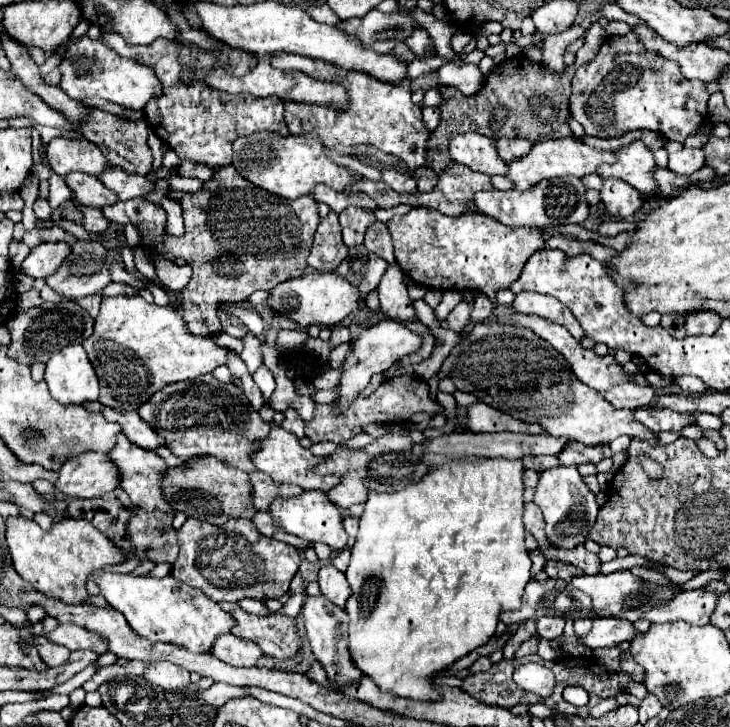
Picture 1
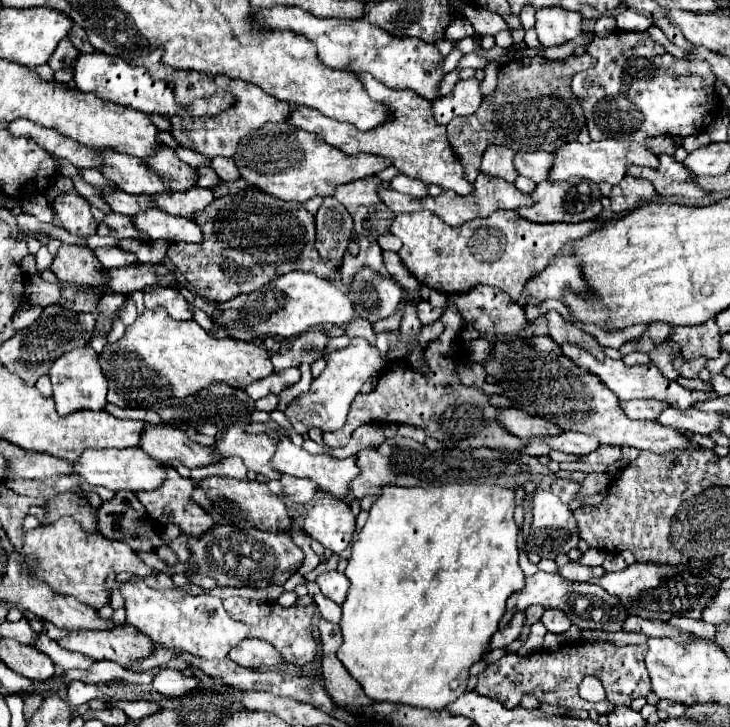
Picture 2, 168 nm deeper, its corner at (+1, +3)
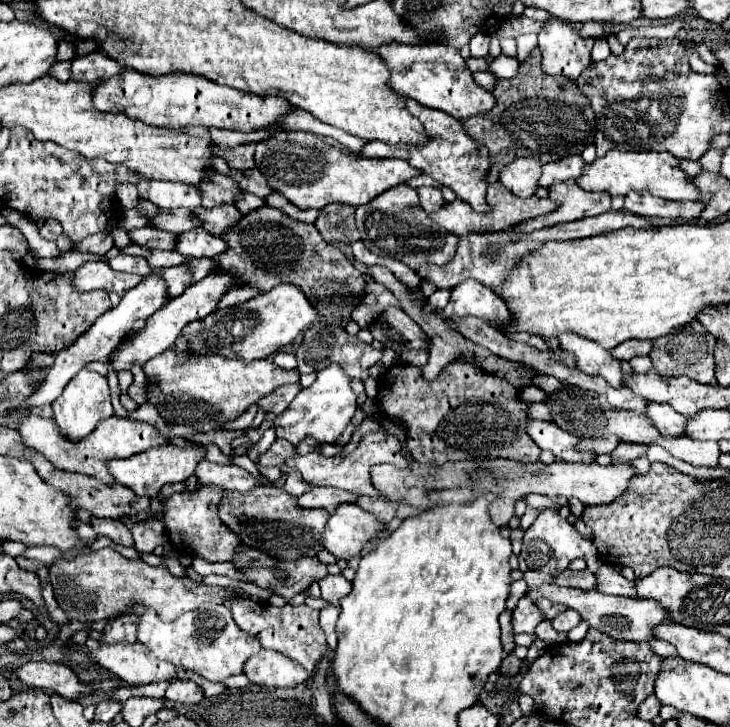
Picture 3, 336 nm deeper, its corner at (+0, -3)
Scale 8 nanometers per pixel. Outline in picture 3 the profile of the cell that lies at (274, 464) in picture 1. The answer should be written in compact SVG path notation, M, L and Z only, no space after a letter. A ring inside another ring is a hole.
M384 429L370 431L370 433L362 435L360 445L348 455L324 457L320 453L306 453L306 455L296 455L290 459L290 467L298 469L302 473L302 477L312 485L346 489L346 491L352 491L356 495L368 495L368 497L380 497L380 491L372 485L372 479L370 479L370 467L378 465L378 463L392 463L400 469L408 467L408 459L404 457L402 443L394 435L388 435Z

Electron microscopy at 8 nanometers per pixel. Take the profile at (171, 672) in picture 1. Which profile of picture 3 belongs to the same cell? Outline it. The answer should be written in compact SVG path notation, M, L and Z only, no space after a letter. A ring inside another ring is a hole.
M174 679L174 683L170 683L168 689L166 689L166 699L172 701L172 703L194 705L194 703L200 703L204 699L204 693L194 681Z

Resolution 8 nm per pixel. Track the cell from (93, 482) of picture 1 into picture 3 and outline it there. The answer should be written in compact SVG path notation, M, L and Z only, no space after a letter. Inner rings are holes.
M160 445L156 449L148 449L144 453L132 455L128 459L116 459L110 461L108 469L114 475L114 479L122 485L126 485L128 489L132 489L138 497L156 497L158 491L168 485L168 483L182 483L186 481L196 465L204 459L206 455L206 447L204 445L186 445L186 447L178 447L178 445Z

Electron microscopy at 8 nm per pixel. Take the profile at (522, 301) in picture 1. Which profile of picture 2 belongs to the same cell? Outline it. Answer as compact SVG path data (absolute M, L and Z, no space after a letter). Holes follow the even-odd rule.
M547 311L545 317L547 317L547 325L549 325L549 335L553 337L555 343L573 341L573 343L581 345L583 349L587 349L589 353L593 353L597 359L605 357L601 345L599 345L591 335L587 335L587 333L581 331L579 327L571 325L569 321L565 321L557 311Z

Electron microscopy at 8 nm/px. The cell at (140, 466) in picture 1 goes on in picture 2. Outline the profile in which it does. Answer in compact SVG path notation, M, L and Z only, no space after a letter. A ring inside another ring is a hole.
M165 465L165 471L167 471L167 479L161 483L161 487L157 487L153 491L137 491L135 493L137 499L143 503L143 507L147 509L147 513L153 519L157 519L161 525L177 523L185 535L197 535L197 533L205 533L205 529L211 529L213 519L199 505L193 505L193 501L191 501L191 491L197 483L181 477L171 465Z

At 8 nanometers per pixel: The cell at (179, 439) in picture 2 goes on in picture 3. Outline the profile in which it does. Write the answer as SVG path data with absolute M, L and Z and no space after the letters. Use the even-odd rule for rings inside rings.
M202 461L196 467L196 477L202 485L218 485L222 489L238 491L238 493L248 493L250 489L258 487L260 481L252 477L246 469L234 467L234 465L214 465L210 461Z

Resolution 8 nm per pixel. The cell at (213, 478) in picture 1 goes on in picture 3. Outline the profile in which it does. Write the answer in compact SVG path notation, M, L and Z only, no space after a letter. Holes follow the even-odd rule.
M256 487L246 495L236 495L236 491L226 491L218 507L218 515L226 527L230 527L242 541L278 561L296 561L300 557L316 557L322 549L324 525L330 517L324 509L304 509L298 505L296 497L286 493L282 487Z

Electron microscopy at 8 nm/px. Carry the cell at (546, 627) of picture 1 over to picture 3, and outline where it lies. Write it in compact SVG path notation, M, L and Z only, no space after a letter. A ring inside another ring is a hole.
M564 611L564 613L560 613L556 619L552 619L552 627L556 629L556 631L564 631L564 633L568 633L572 627L576 627L578 623L580 623L580 615L576 613L576 611Z

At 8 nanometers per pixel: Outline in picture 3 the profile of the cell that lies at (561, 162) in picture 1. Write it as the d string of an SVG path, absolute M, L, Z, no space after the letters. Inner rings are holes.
M610 151L604 159L596 159L594 163L586 165L586 175L582 175L582 179L576 179L582 187L590 189L590 191L610 191L610 195L626 195L628 191L642 191L646 189L648 193L652 193L654 197L660 199L690 199L690 201L710 201L712 193L704 193L700 191L692 179L680 169L680 161L664 151L664 153L656 153L656 151Z

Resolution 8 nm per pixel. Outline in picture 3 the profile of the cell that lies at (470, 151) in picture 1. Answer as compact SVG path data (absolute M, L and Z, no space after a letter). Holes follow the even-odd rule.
M516 159L500 173L500 183L518 197L532 197L538 191L542 163L538 159Z

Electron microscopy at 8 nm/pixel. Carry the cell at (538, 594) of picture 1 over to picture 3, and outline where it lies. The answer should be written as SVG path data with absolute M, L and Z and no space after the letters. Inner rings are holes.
M542 585L538 591L526 593L532 601L546 597L552 603L562 603L562 605L572 605L570 609L578 611L582 619L594 627L600 629L602 633L610 635L612 639L620 641L650 641L654 639L652 629L662 625L662 623L672 623L670 611L656 603L654 599L630 599L630 597L614 597L606 595L600 591L582 591L582 589L572 589L572 587L556 587L556 585Z

